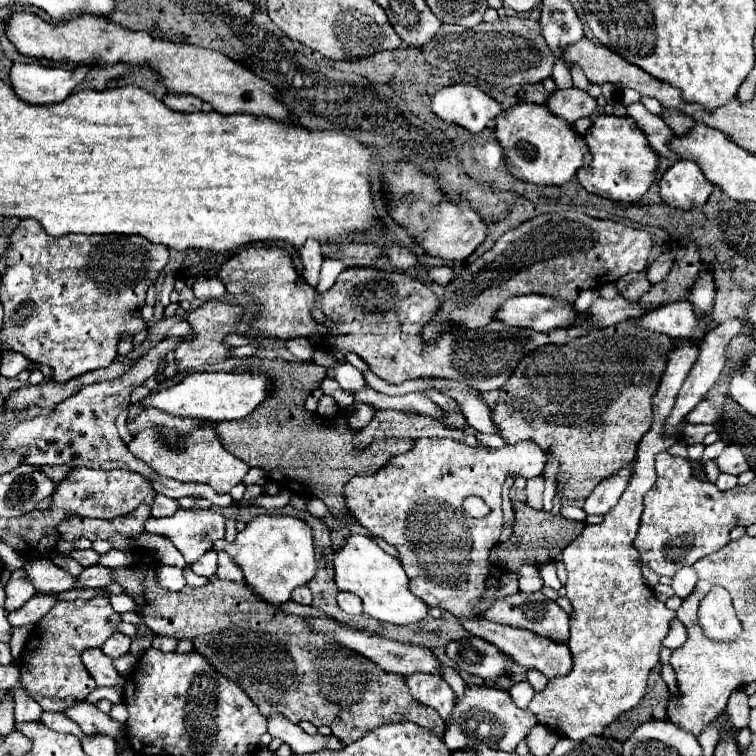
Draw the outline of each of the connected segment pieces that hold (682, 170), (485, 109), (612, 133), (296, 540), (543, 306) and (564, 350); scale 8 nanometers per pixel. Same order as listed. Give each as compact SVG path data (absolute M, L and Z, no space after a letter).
M678 160L672 168L668 168L658 186L662 202L680 210L702 208L714 190L714 186L702 176L698 164L690 164L686 160Z
M454 84L436 92L432 98L432 112L448 124L458 124L470 132L482 132L488 122L502 112L502 106L476 86Z
M598 116L584 140L592 152L592 162L582 168L576 178L588 192L618 202L638 202L654 184L658 154L646 144L646 134L628 116Z
M256 516L234 542L220 540L214 550L224 550L242 570L246 586L268 604L284 604L294 588L308 584L316 574L316 558L312 530L306 522L294 516Z
M514 296L502 302L496 310L494 320L500 320L506 326L532 328L536 332L546 332L566 324L574 324L576 312L570 304L558 304L548 296Z
M632 316L632 318L626 318L610 328L602 328L602 330L592 330L588 332L586 336L580 336L580 338L574 338L566 344L548 344L548 346L542 346L534 352L530 352L512 372L510 380L500 388L500 396L498 396L498 402L496 406L492 408L492 424L498 428L498 434L504 438L506 444L518 444L518 442L524 442L524 440L530 440L534 444L538 444L538 448L546 454L546 462L552 462L556 460L560 464L560 470L558 470L558 484L562 486L562 498L572 498L572 500L584 500L586 496L590 496L590 492L596 488L598 480L604 480L606 476L612 476L614 472L618 472L626 462L630 462L634 456L636 456L636 446L638 442L642 440L642 436L646 434L646 430L650 430L652 426L652 398L656 394L656 388L660 386L660 378L664 374L664 368L666 368L666 360L668 360L668 352L674 348L674 338L668 338L664 334L658 334L658 332L652 332L652 330L646 330L640 326L640 320L644 318L642 316Z

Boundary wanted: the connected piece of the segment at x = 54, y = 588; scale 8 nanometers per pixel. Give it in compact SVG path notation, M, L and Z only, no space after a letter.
M30 558L26 560L24 568L30 574L36 594L60 594L76 584L76 578L72 578L64 568L56 566L50 558Z

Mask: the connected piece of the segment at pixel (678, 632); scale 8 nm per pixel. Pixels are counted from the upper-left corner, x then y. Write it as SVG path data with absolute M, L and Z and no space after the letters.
M674 618L674 622L670 624L670 636L664 640L664 644L666 646L670 646L670 648L678 648L678 646L682 646L686 642L686 628L680 624L680 620L678 618Z

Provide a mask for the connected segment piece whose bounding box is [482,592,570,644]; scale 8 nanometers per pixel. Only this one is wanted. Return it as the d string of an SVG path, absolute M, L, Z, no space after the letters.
M534 592L534 594L512 594L512 596L506 596L506 598L500 598L496 600L488 610L482 612L486 618L498 622L498 624L510 624L510 626L516 626L516 628L526 628L534 634L540 634L540 636L546 636L554 642L560 642L560 644L566 644L568 638L570 638L570 620L566 616L566 612L552 600L548 600L542 592Z

